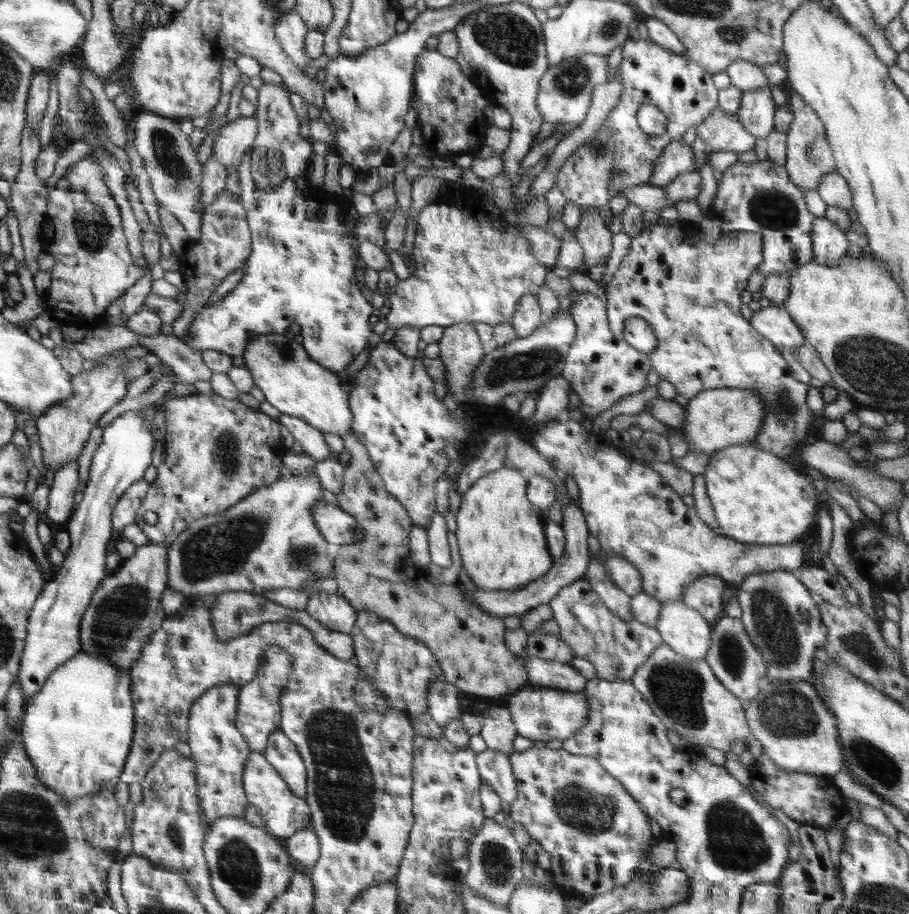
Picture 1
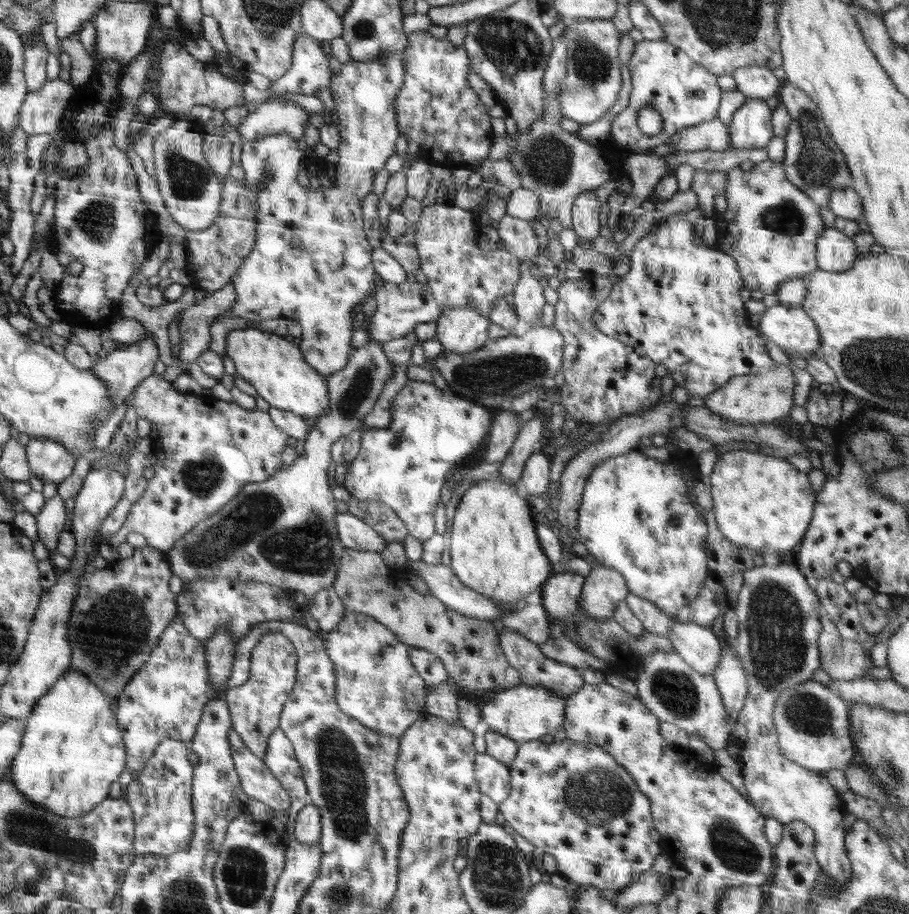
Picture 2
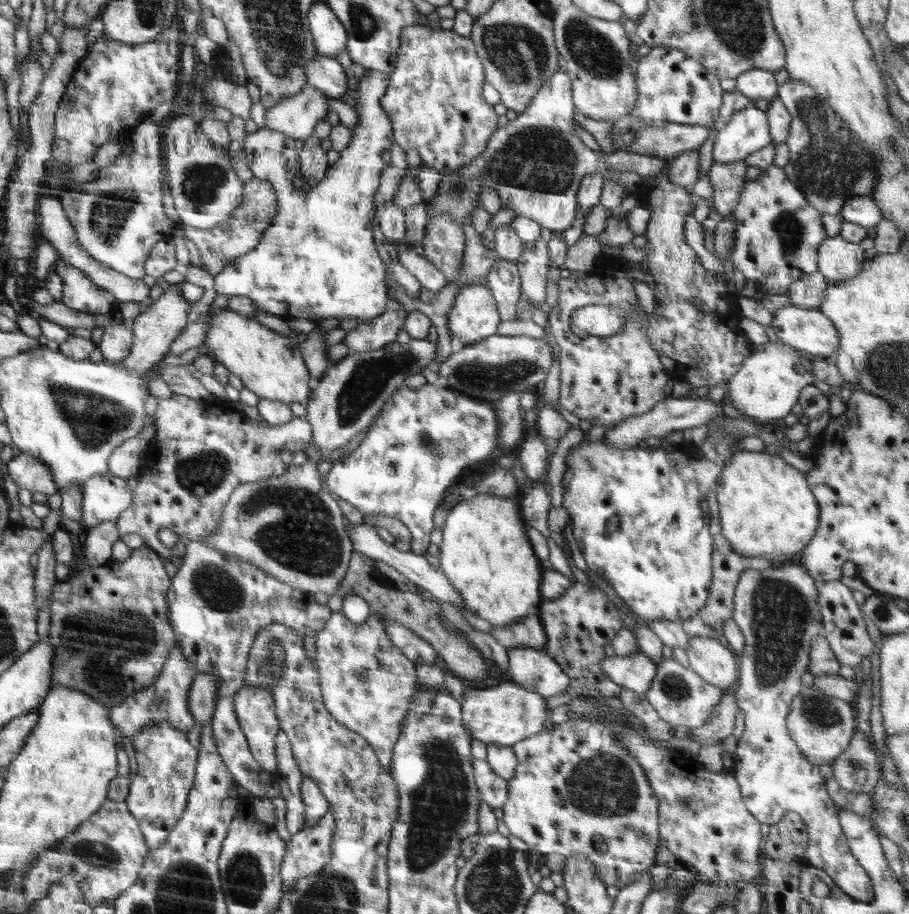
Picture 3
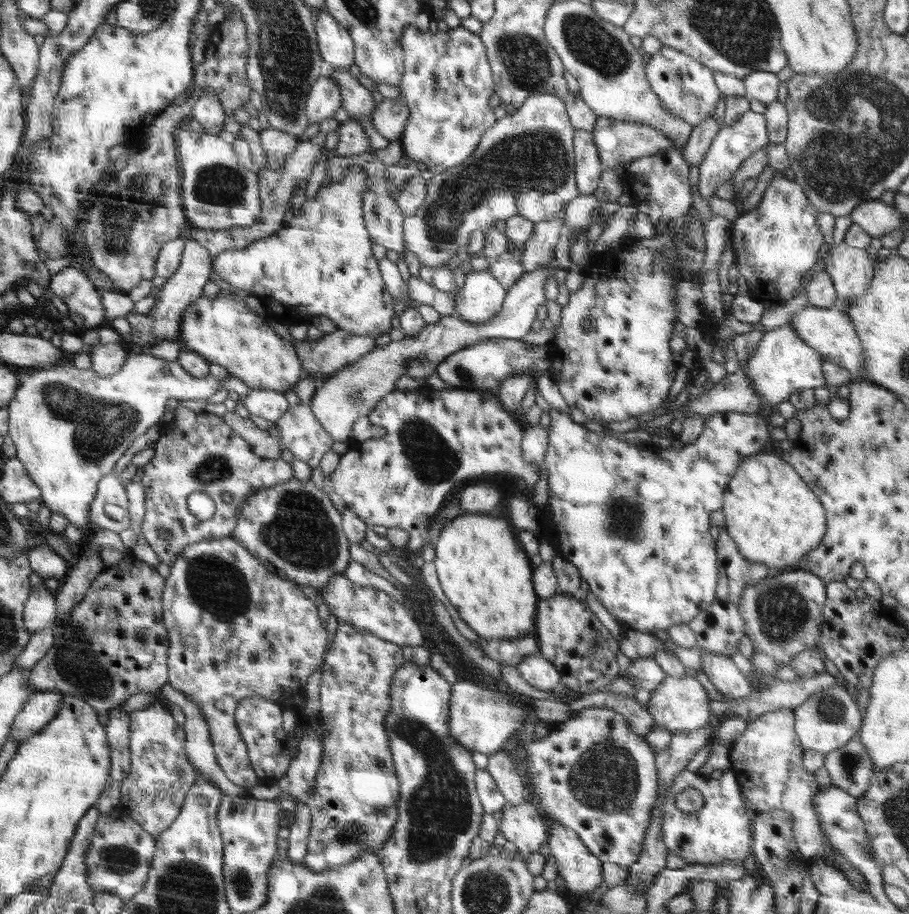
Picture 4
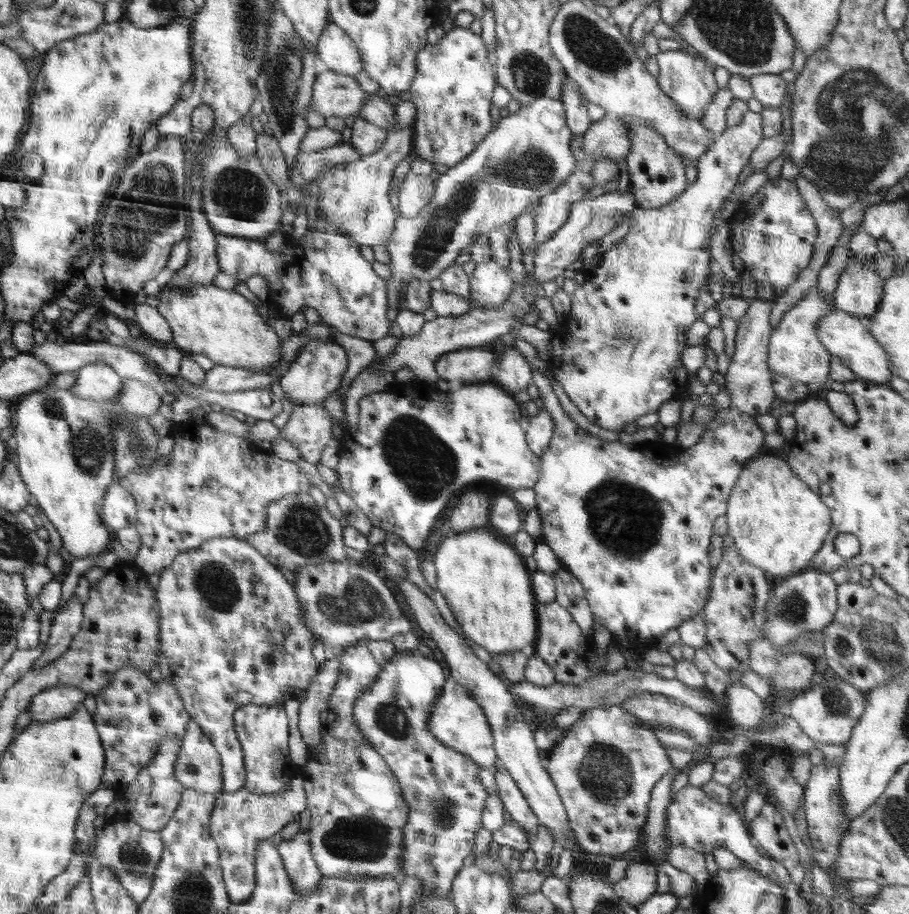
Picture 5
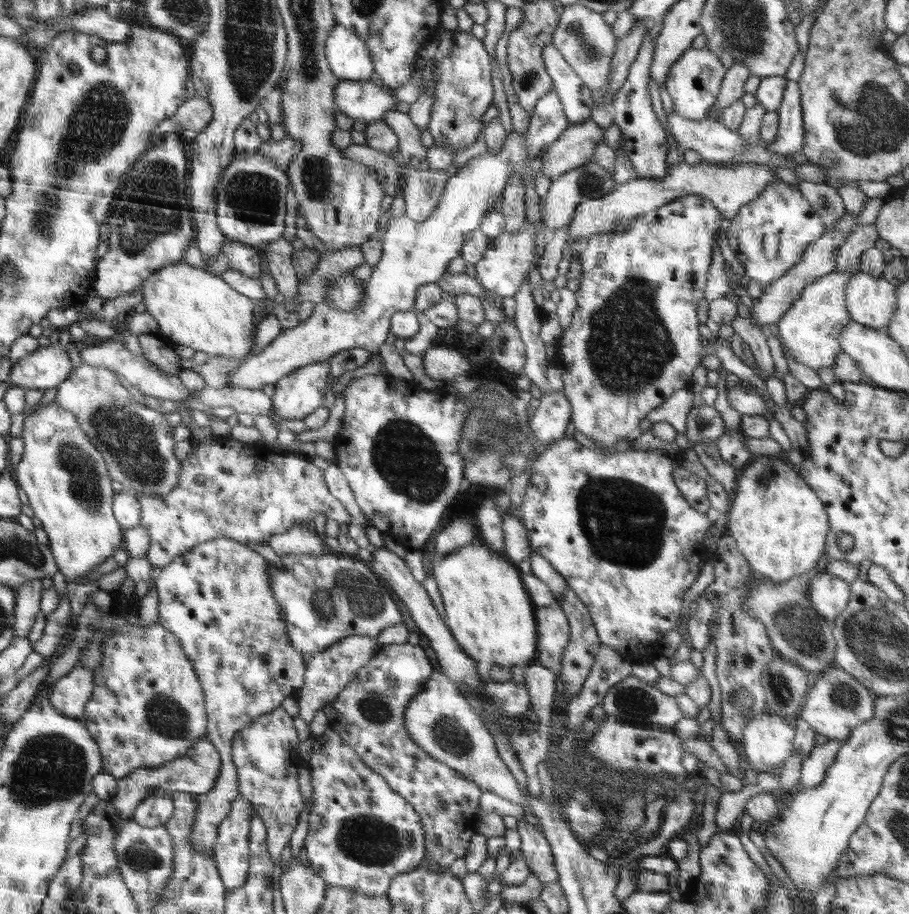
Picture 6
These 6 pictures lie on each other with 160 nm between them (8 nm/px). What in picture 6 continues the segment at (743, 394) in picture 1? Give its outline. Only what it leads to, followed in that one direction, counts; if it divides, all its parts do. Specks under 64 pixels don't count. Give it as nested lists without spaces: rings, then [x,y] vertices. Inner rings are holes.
[[[858,262],[859,270],[832,272],[808,284],[802,290],[800,298],[780,318],[777,323],[778,338],[796,362],[805,364],[816,372],[821,368],[831,367],[835,363],[836,357],[842,352],[841,344],[838,342],[840,333],[851,320],[846,309],[844,289],[850,283],[852,275],[860,272],[860,267],[861,262]]]

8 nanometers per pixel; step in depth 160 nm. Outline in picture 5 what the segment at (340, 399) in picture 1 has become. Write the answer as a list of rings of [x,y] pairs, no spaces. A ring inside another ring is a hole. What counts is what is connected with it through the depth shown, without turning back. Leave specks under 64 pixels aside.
[[[213,284],[190,288],[162,288],[159,299],[152,301],[168,322],[173,346],[185,353],[203,354],[216,365],[269,371],[279,365],[282,342],[274,328],[266,324],[244,294],[222,290]]]

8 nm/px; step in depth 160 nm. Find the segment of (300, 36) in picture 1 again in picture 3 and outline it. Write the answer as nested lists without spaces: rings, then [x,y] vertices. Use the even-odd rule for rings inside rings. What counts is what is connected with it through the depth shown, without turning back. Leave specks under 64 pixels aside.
[[[316,55],[306,65],[307,85],[313,86],[329,98],[340,99],[348,94],[348,79],[344,68],[334,57]]]

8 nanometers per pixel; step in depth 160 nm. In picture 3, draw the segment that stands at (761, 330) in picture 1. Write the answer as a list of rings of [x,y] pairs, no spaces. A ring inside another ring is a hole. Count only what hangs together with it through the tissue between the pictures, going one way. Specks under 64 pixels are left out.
[[[784,306],[773,315],[769,328],[776,333],[779,341],[789,344],[810,358],[818,356],[832,358],[839,349],[838,332],[836,332],[834,324],[822,313],[818,308]]]

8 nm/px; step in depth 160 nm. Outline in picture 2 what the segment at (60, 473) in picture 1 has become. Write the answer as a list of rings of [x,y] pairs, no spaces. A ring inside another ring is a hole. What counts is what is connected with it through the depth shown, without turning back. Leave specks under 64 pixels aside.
[[[58,494],[47,499],[42,510],[35,516],[38,541],[42,542],[48,550],[49,558],[57,553],[58,539],[67,529],[70,521],[70,514],[66,512],[64,501],[65,499]]]

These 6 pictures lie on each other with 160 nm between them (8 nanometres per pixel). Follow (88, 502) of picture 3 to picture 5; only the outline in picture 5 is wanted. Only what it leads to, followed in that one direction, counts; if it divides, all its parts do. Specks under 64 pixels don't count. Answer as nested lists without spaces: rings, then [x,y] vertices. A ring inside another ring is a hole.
[[[111,483],[103,500],[101,516],[112,532],[132,526],[137,522],[136,498],[119,483]]]

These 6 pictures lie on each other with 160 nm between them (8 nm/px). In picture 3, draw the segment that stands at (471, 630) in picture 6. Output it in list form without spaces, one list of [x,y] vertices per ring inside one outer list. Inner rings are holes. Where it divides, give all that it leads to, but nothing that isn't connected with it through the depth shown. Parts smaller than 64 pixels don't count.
[[[486,492],[453,503],[442,527],[439,567],[450,584],[459,592],[468,611],[494,625],[510,625],[522,620],[531,606],[542,601],[539,589],[544,570],[529,542],[518,501],[509,497],[492,496]]]

